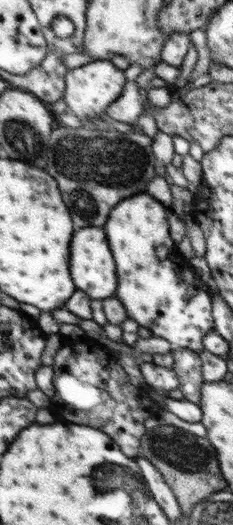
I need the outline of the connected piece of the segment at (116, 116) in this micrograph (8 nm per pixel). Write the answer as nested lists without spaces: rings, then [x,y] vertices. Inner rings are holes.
[[[135,81],[127,82],[120,97],[106,108],[105,116],[115,123],[134,126],[145,111],[146,101],[146,91],[140,89]]]

